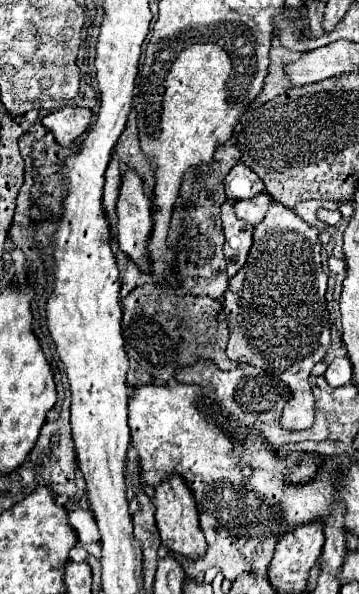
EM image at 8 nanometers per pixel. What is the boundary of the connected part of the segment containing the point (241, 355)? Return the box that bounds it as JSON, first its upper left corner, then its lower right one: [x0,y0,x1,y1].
[225,202,331,430]

